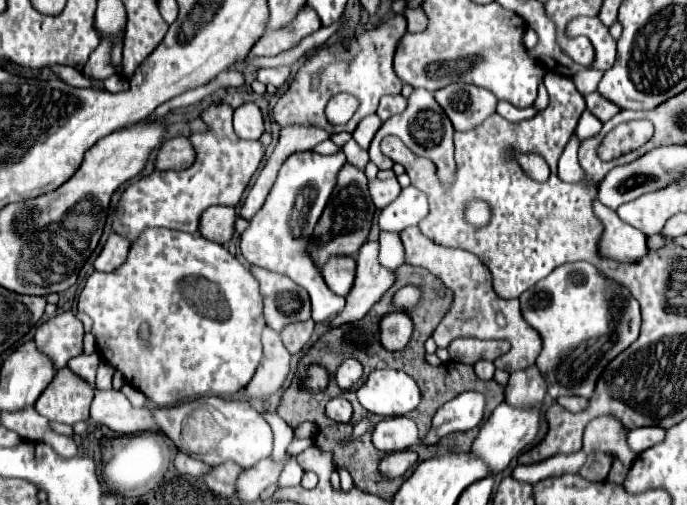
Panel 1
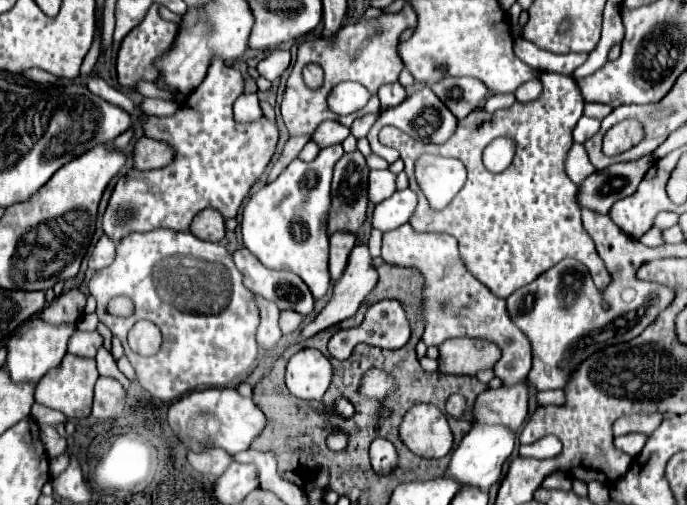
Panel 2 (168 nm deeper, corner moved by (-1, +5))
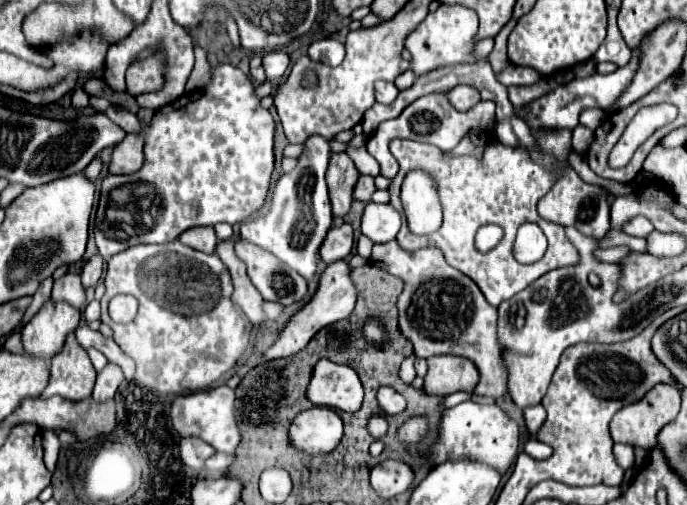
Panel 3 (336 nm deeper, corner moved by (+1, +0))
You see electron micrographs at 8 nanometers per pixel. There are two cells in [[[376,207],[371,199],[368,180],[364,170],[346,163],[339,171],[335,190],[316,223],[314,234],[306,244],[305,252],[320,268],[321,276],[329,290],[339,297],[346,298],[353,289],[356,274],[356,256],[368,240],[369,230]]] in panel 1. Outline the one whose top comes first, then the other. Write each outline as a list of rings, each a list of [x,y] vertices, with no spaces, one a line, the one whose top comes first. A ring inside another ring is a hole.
[[[346,163],[339,171],[335,190],[316,223],[314,234],[306,244],[305,252],[313,260],[314,266],[322,268],[329,259],[336,256],[356,258],[362,245],[368,240],[375,211],[376,207],[369,194],[368,180],[364,170]]]
[[[336,256],[329,259],[320,271],[329,290],[339,297],[346,298],[355,282],[356,258]]]

